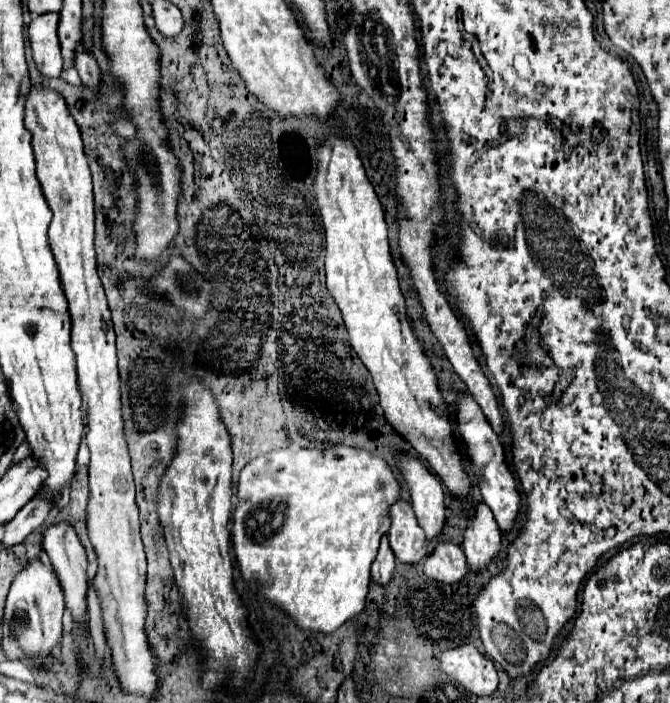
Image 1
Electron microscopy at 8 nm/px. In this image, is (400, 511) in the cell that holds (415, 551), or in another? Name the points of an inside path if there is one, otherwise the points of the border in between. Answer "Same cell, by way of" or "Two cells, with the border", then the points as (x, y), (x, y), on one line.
Same cell, by way of (411, 552)

